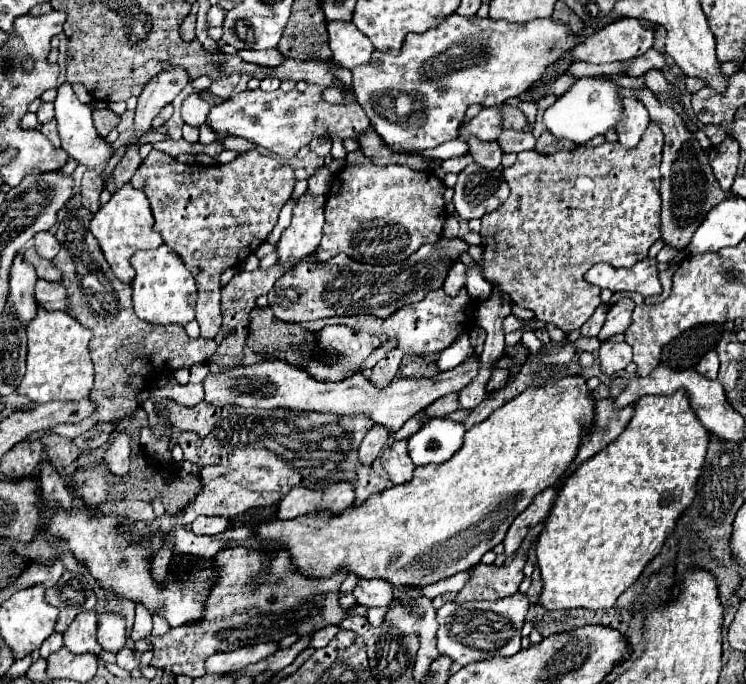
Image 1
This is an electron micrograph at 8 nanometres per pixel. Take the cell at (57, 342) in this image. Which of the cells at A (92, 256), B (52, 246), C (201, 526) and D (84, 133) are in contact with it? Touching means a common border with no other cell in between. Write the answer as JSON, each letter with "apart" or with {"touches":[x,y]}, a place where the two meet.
{"A":{"touches":[88,347]},"B":"apart","C":"apart","D":"apart"}

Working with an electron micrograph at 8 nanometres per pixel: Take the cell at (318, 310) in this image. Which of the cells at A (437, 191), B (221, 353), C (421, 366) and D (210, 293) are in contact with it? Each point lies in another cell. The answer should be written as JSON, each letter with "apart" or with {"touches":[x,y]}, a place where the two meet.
{"A":{"touches":[378,264]},"B":{"touches":[274,282]},"C":"apart","D":"apart"}

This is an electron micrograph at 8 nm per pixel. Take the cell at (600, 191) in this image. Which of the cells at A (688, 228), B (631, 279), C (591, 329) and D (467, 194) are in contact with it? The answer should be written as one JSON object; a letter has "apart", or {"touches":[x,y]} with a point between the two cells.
{"A":{"touches":[660,174]},"B":{"touches":[609,264]},"C":{"touches":[589,317]},"D":{"touches":[504,200]}}

